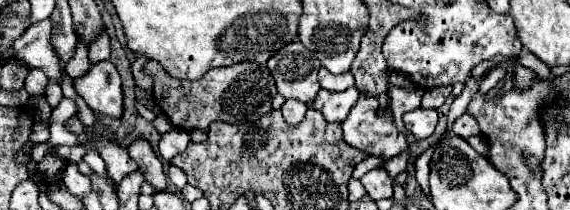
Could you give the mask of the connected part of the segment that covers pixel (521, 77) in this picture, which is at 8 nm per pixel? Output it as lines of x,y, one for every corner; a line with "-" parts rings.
514,65
514,77
516,77
516,81
514,81
516,87
530,87
532,81
536,79
536,73
530,71
530,69
526,69
526,67

